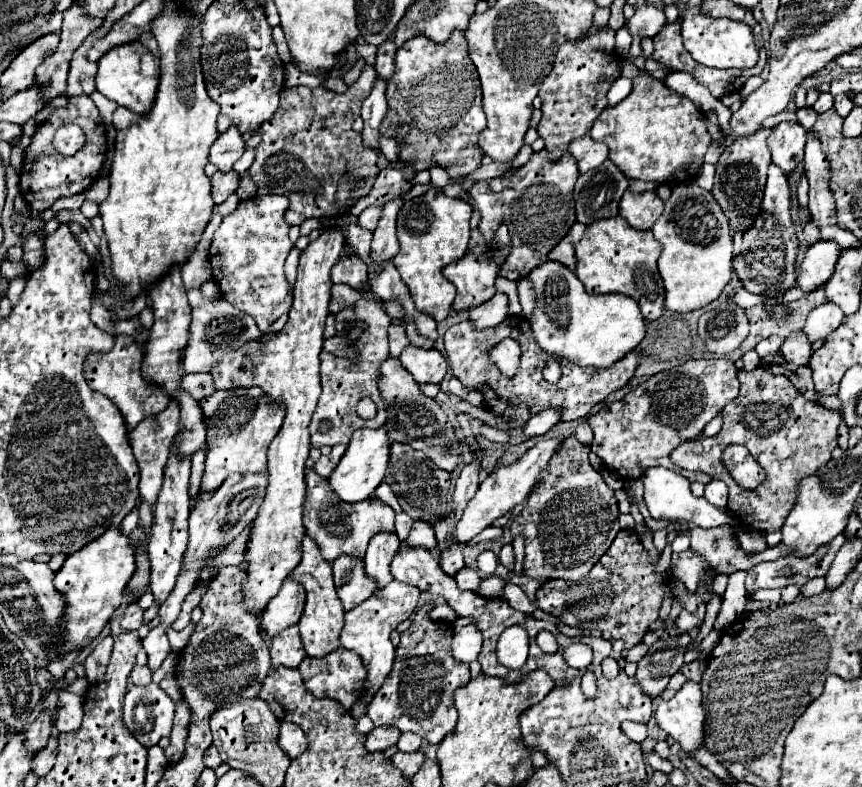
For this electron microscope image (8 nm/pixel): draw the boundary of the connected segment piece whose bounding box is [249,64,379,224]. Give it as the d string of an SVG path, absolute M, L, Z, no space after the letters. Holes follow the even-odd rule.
M365 64L361 76L347 88L345 94L337 94L333 90L327 90L323 86L317 88L305 88L305 86L295 86L295 88L285 88L281 92L281 104L277 108L277 112L273 114L273 118L269 118L269 122L265 122L261 126L263 138L257 146L257 156L253 166L249 168L249 176L253 178L253 182L259 188L267 188L267 192L271 194L285 194L289 196L289 210L285 212L285 222L289 224L301 224L307 218L321 218L321 216L335 216L339 210L335 206L335 190L337 190L337 182L341 178L343 172L351 172L353 176L363 176L365 184L361 188L355 190L353 200L357 202L361 196L369 194L373 180L379 172L377 168L377 150L367 148L363 144L363 138L359 132L353 130L353 122L355 118L359 118L361 114L361 102L369 96L369 90L373 88L373 82L377 80L375 70ZM277 174L289 174L289 180L279 180Z

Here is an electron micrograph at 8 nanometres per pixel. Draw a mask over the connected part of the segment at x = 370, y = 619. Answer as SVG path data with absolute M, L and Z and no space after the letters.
M393 580L383 590L375 592L371 598L361 602L355 610L349 610L345 614L345 626L341 630L339 640L341 640L343 648L357 652L363 660L363 664L367 668L367 678L363 682L363 688L365 688L367 696L373 696L381 688L387 674L391 672L393 658L395 658L395 648L389 640L389 634L399 622L407 620L415 612L417 602L419 602L419 594L421 592L415 586Z

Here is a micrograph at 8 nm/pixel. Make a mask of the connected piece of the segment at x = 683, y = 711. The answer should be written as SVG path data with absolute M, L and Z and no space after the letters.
M687 680L671 700L663 700L655 710L655 720L685 752L703 746L703 720L705 710L701 706L699 684Z

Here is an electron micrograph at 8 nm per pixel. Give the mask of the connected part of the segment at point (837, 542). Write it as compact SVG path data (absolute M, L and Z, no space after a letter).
M839 534L829 542L829 546L821 546L809 557L789 555L775 561L761 562L747 570L747 600L751 602L753 594L761 588L783 588L789 584L803 586L807 580L825 576L831 566L837 550L843 546L845 536Z

